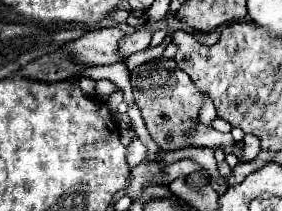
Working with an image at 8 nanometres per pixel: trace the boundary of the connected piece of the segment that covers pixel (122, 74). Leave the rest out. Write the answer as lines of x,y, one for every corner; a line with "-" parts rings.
117,62
117,64
109,64
109,66
89,66
89,68
83,68
81,74
83,78
93,78
93,80
99,80
99,78
107,78
111,80
113,84
117,84
123,94
125,94
125,102
131,104
131,98
133,98
133,90
131,90
131,82
129,82
129,74
127,74
127,66
123,62

